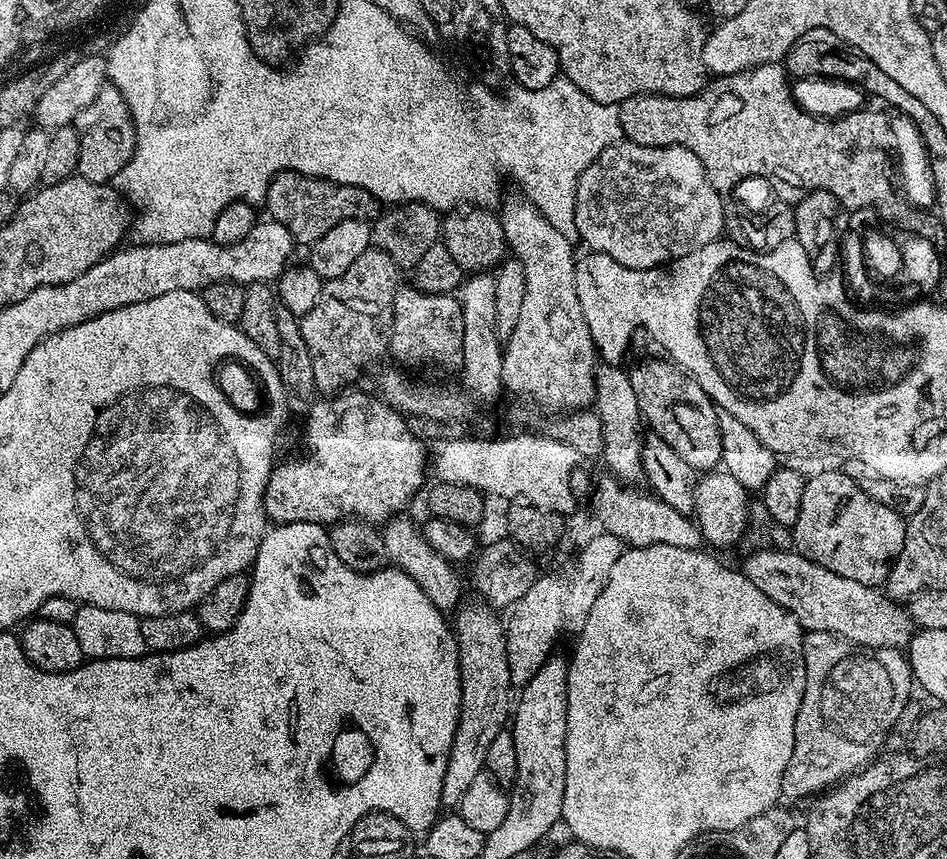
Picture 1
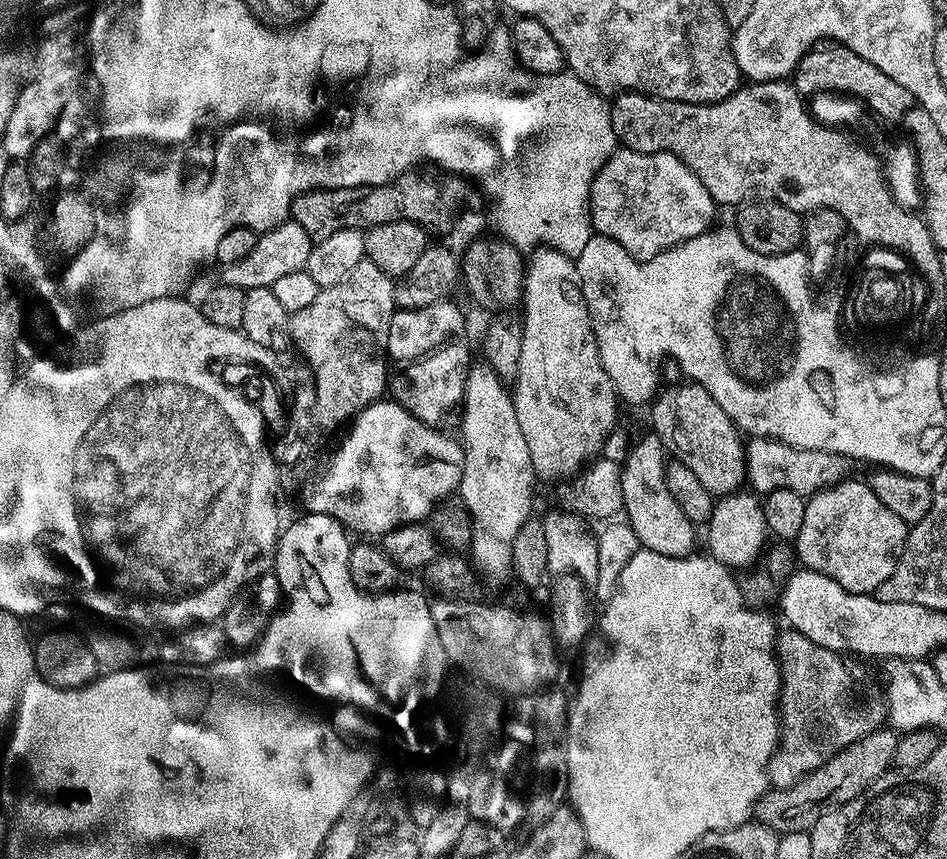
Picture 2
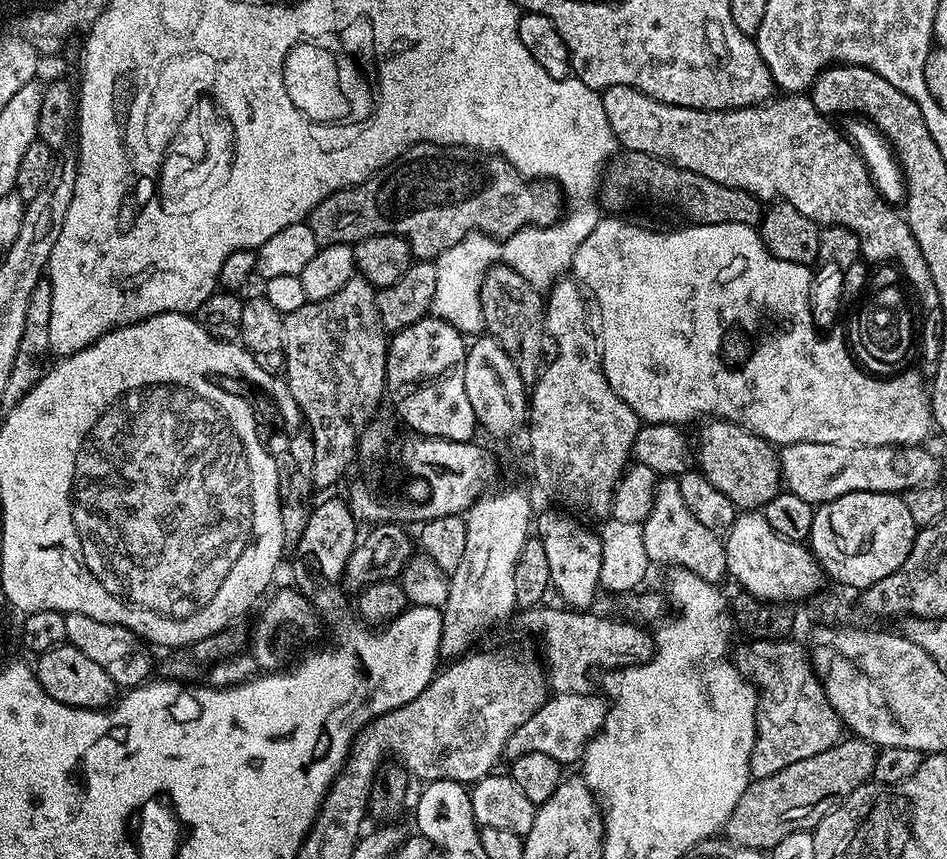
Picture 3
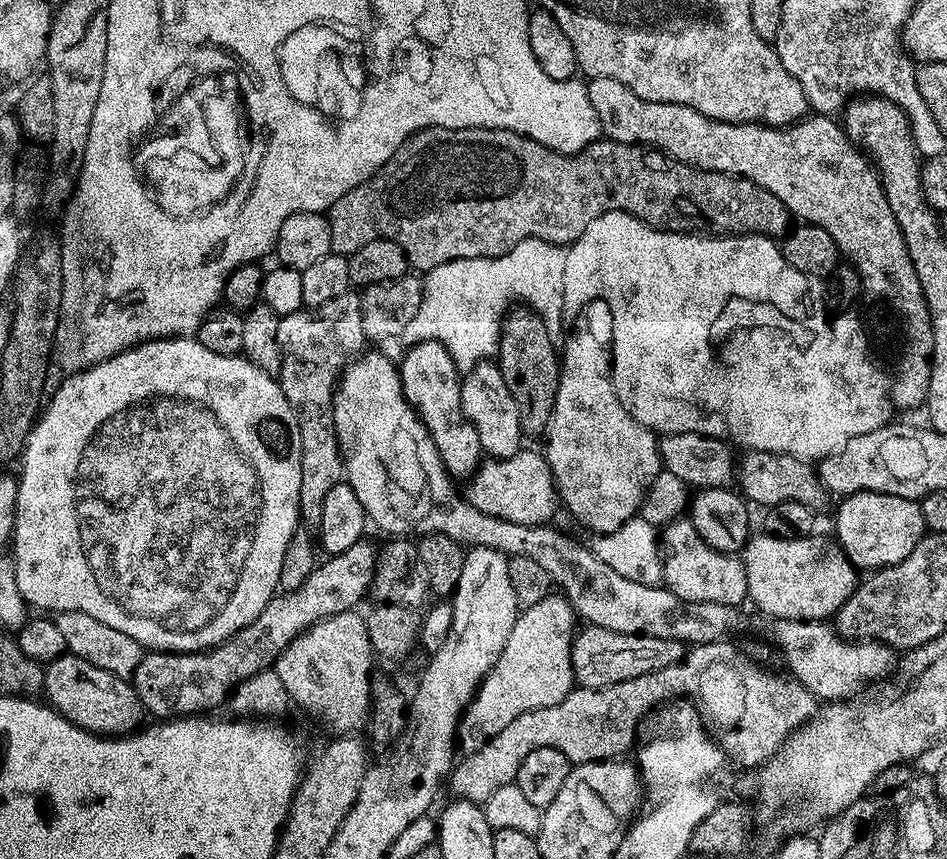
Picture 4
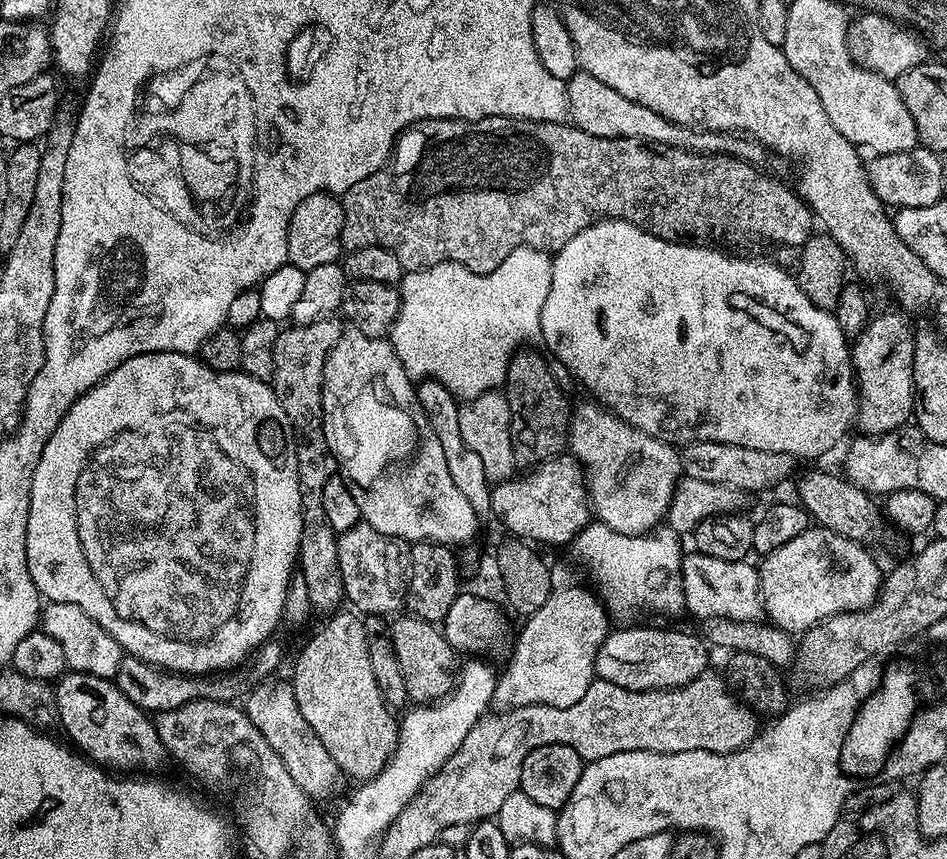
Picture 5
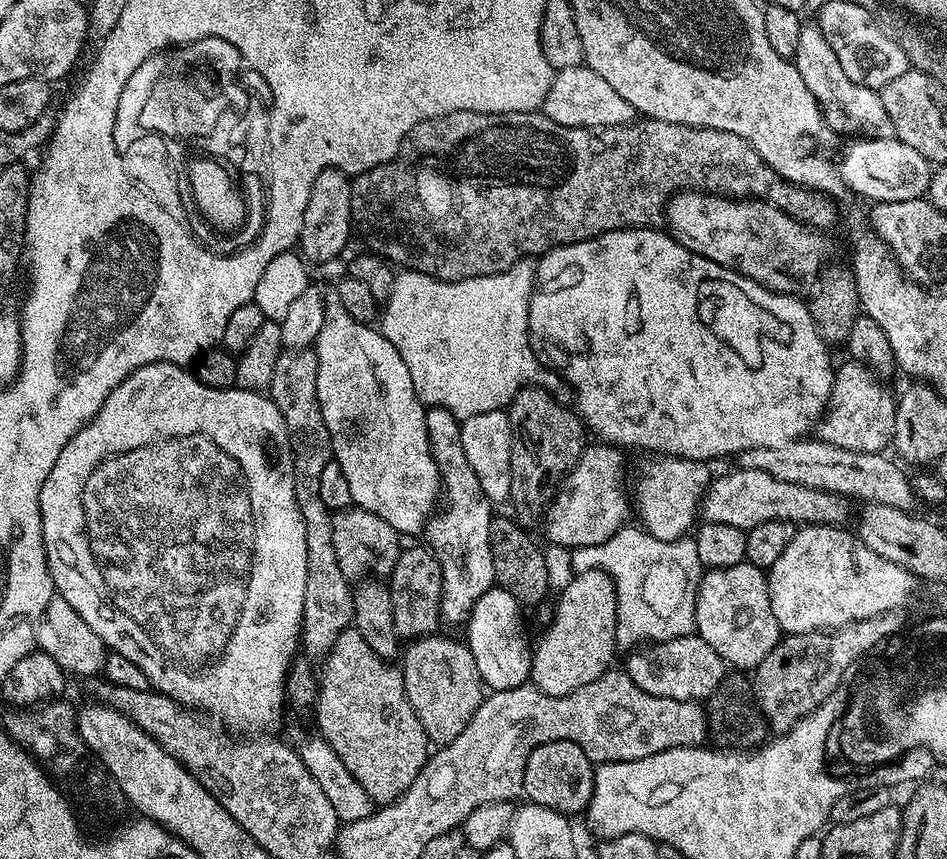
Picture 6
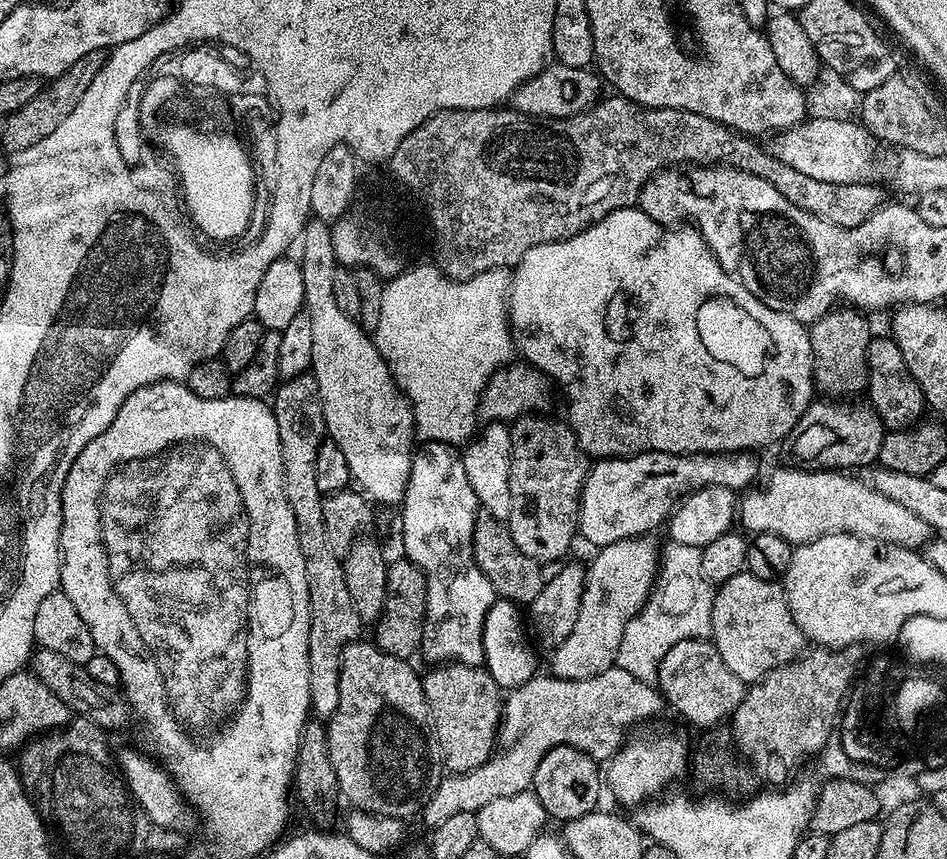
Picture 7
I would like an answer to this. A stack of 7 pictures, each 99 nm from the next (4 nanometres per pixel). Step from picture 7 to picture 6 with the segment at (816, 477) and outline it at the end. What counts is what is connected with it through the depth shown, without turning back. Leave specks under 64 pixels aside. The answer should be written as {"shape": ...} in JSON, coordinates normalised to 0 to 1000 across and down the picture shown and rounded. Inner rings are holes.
{"shape":[[[778,544],[776,548],[769,549],[766,554],[757,553],[743,572],[738,600],[747,609],[762,608],[762,612],[779,612],[787,617],[801,612],[804,608],[818,605],[829,605],[842,612],[887,612],[892,609],[890,605],[895,601],[895,587],[890,577],[828,561],[800,546]]]}

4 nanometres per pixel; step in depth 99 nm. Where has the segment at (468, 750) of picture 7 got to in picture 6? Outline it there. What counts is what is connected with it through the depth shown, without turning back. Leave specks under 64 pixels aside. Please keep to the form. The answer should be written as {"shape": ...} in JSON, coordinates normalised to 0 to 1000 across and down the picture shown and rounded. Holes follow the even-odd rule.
{"shape":[[[465,739],[436,745],[428,753],[431,756],[427,754],[424,759],[429,813],[433,822],[437,822],[437,831],[441,831],[446,850],[450,850],[453,863],[460,868],[479,864],[479,859],[488,854],[513,809],[513,797],[507,790],[503,767],[493,749],[486,746],[485,750],[473,740]]]}

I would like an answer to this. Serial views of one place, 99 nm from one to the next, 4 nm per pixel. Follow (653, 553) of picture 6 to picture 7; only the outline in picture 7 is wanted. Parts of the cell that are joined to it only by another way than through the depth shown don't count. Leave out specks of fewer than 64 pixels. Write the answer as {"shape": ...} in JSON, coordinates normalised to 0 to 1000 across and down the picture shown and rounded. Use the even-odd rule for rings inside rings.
{"shape":[[[706,632],[704,637],[700,639],[699,655],[684,700],[673,717],[661,724],[650,763],[649,776],[685,794],[692,793],[693,782],[707,752],[721,745],[740,744],[752,735],[754,685],[739,662],[739,639],[712,632]]]}

